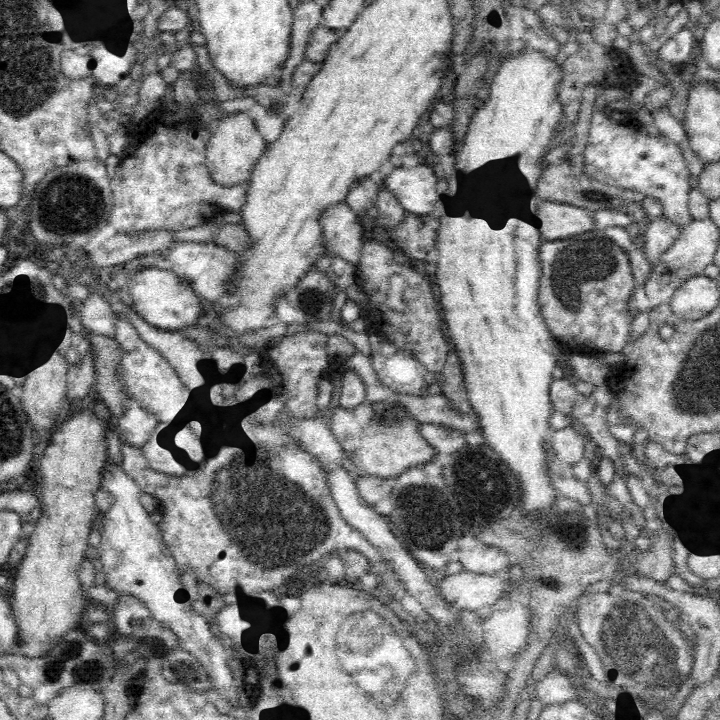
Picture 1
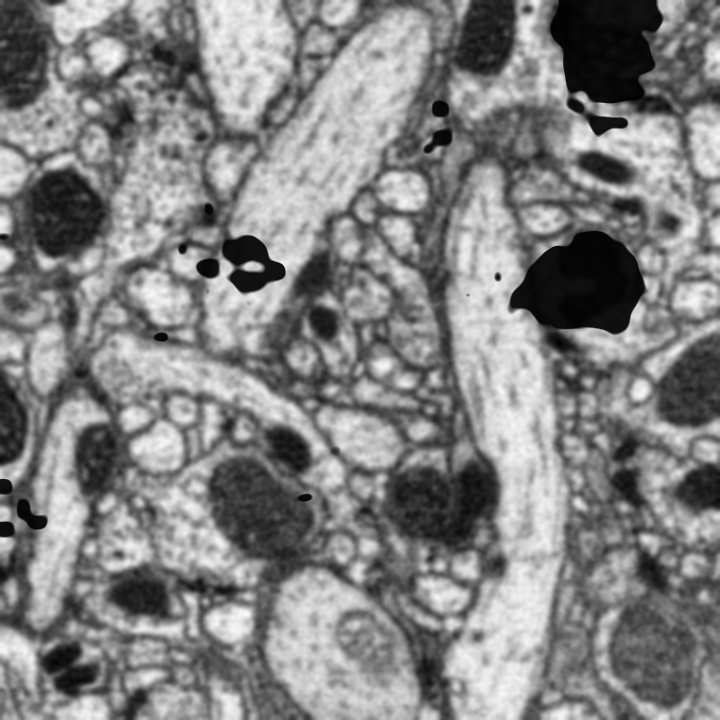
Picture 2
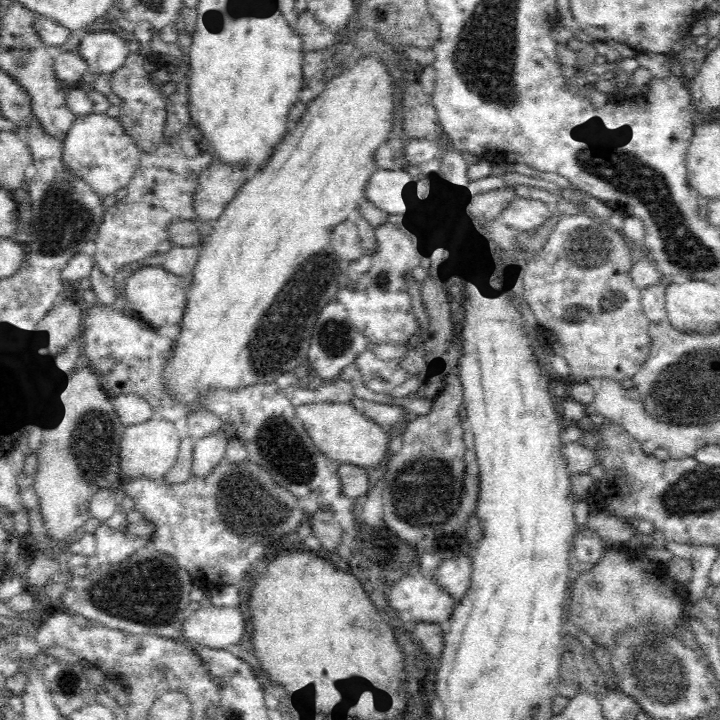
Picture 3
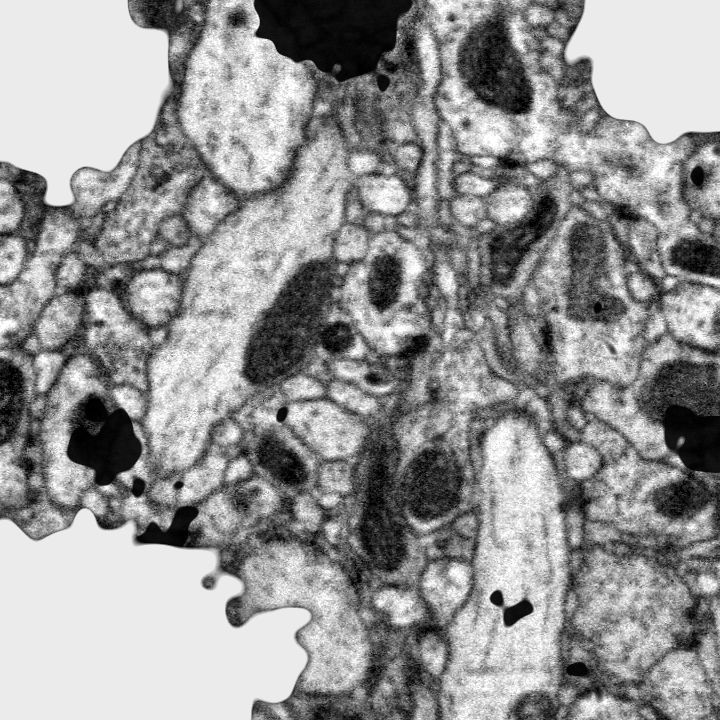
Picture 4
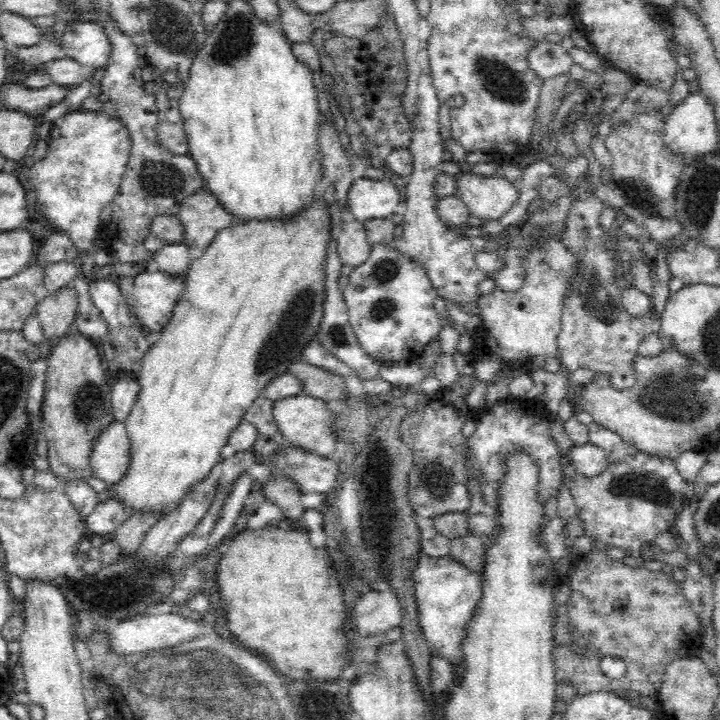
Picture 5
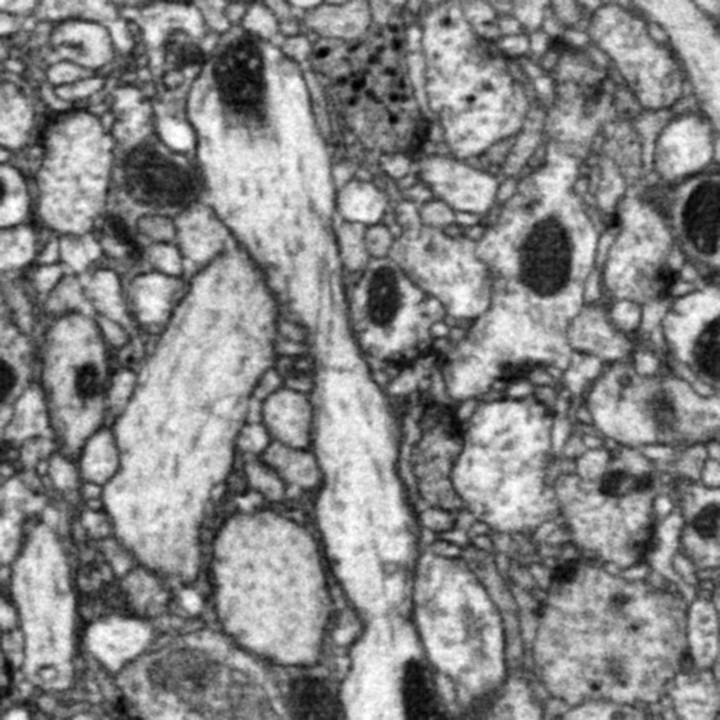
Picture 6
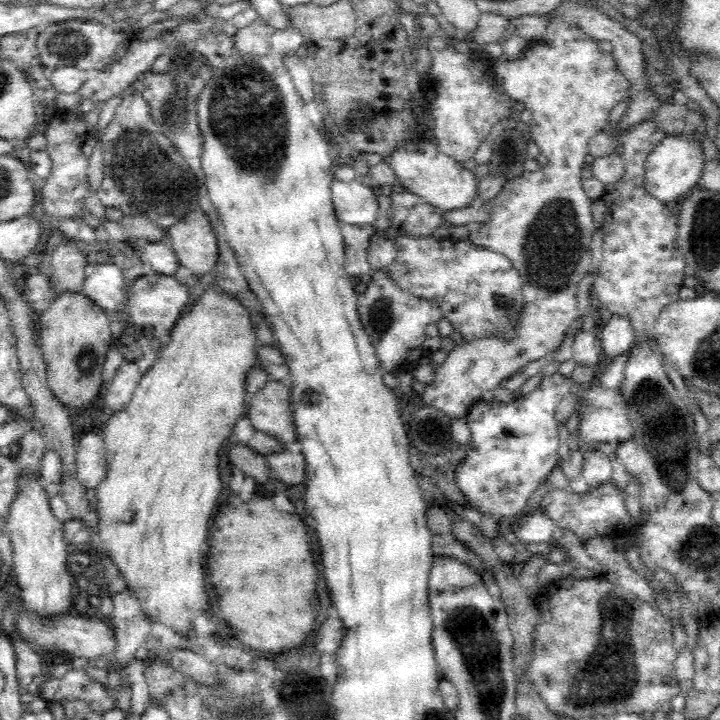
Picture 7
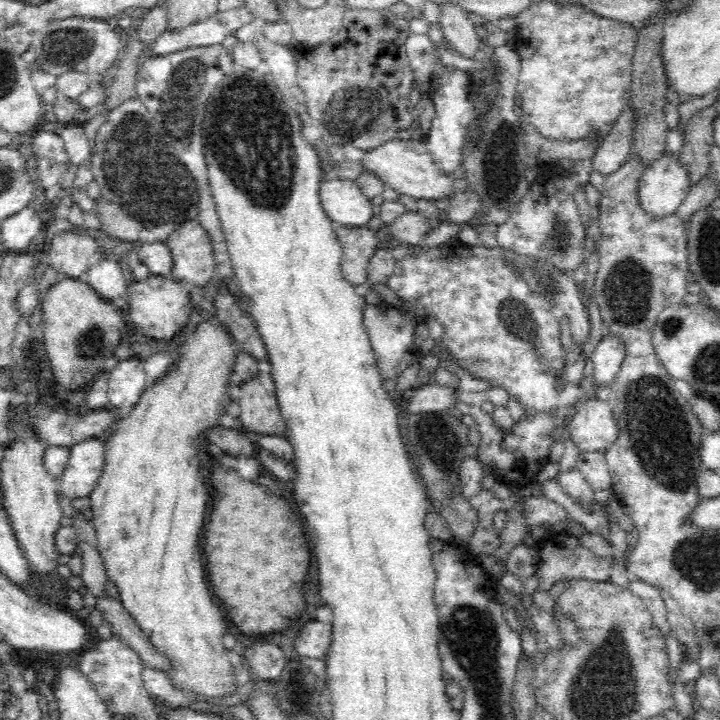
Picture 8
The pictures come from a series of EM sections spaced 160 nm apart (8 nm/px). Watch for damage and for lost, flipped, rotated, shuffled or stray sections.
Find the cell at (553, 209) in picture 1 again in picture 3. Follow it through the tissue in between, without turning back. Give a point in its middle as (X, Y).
(522, 214)

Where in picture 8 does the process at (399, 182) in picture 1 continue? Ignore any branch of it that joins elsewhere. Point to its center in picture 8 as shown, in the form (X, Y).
(343, 202)

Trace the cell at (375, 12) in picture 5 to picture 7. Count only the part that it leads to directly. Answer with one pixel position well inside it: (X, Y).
(335, 22)

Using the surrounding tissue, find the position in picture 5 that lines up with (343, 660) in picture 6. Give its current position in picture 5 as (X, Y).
(343, 660)

